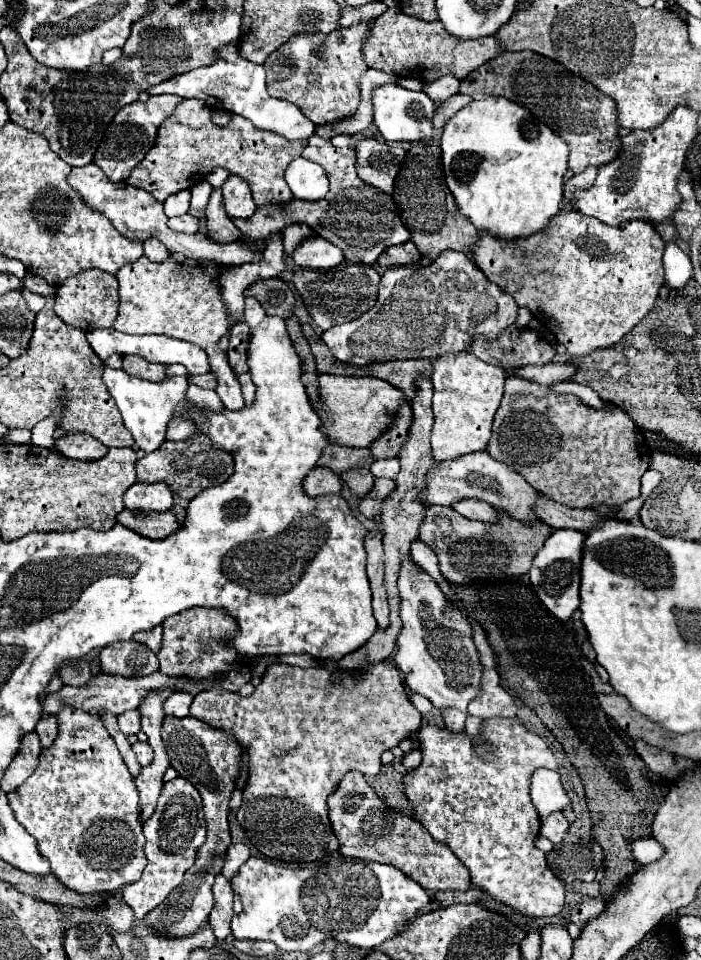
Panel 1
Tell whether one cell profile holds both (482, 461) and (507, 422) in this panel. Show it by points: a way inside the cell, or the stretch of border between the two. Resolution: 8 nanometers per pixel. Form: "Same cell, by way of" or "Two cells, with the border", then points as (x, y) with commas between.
Two cells, with the border (486, 450), (497, 461), (502, 461), (511, 469), (517, 470), (517, 473), (538, 492)

